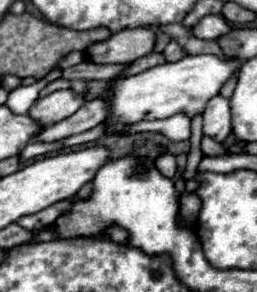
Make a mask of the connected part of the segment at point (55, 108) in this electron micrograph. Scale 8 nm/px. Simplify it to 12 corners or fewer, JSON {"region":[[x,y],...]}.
{"region":[[72,89],[38,99],[28,115],[42,127],[74,115],[84,97]]}

